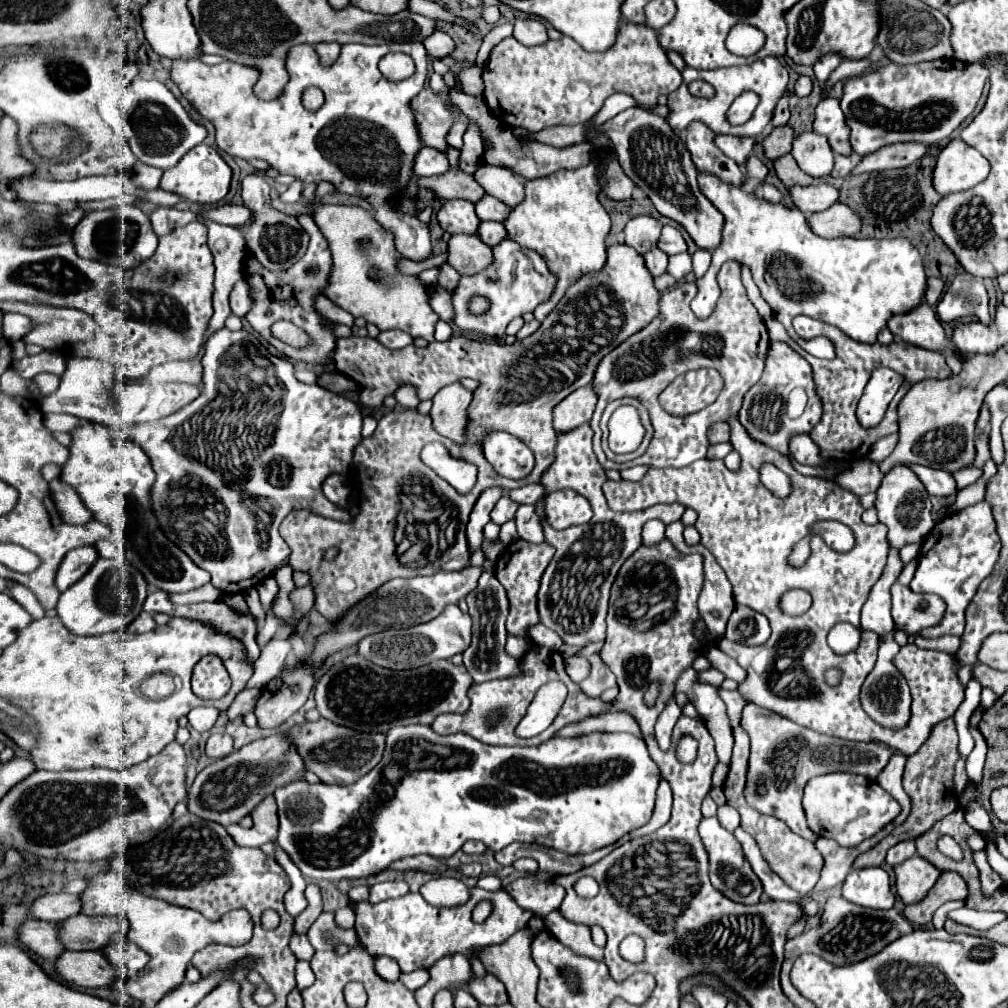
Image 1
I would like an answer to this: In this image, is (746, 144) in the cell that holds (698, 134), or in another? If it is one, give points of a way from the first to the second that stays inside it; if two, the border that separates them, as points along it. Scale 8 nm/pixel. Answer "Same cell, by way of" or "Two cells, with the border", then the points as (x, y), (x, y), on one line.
Two cells, with the border (717, 135), (714, 138), (715, 145), (728, 158), (731, 158), (734, 162), (737, 162), (740, 166)

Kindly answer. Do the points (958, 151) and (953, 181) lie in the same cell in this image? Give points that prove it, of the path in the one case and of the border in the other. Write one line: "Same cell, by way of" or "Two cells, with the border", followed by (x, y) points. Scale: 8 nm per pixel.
Same cell, by way of (958, 166)

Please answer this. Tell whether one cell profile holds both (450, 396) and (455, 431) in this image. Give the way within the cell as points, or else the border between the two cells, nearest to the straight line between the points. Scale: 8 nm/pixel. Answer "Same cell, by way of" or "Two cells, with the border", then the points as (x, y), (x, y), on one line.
Same cell, by way of (452, 414)

